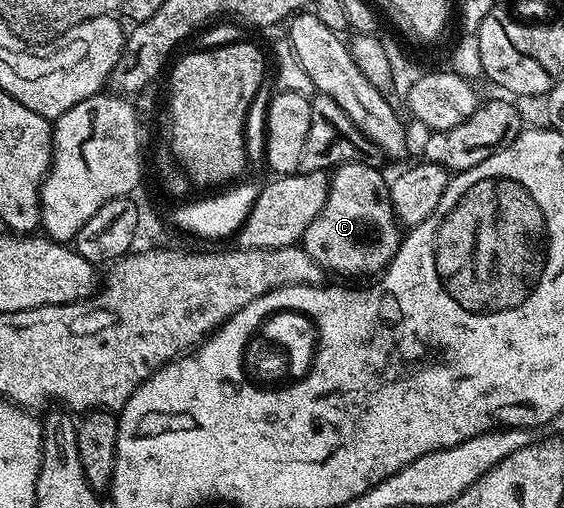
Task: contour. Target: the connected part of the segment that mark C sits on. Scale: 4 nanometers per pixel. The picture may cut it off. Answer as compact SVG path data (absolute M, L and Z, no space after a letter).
M367 161L344 162L331 171L326 204L304 233L303 250L329 275L368 279L379 276L388 269L402 244L402 230L388 199L389 183L368 165Z

